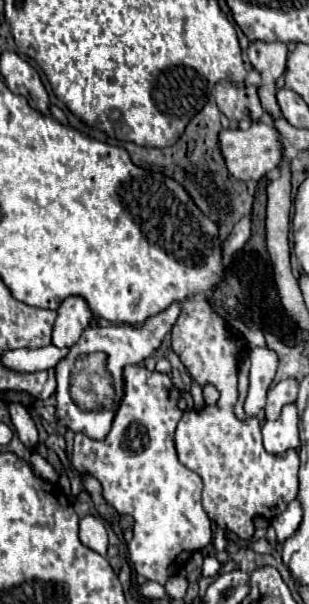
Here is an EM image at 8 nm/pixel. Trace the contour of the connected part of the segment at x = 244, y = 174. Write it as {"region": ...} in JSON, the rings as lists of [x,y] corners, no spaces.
{"region":[[[255,120],[249,128],[223,128],[219,136],[219,148],[225,156],[225,164],[237,180],[259,180],[267,172],[275,170],[281,160],[281,138],[275,126],[265,124],[263,120]]]}

